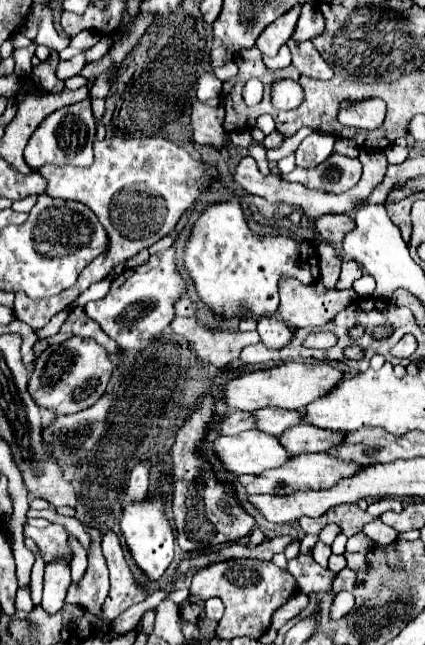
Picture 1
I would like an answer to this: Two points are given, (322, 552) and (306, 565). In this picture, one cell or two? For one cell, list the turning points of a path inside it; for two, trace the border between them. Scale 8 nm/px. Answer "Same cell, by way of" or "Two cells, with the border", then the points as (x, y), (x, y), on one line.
Two cells, with the border (313, 549), (314, 560), (316, 560), (316, 562), (322, 568), (329, 569)

